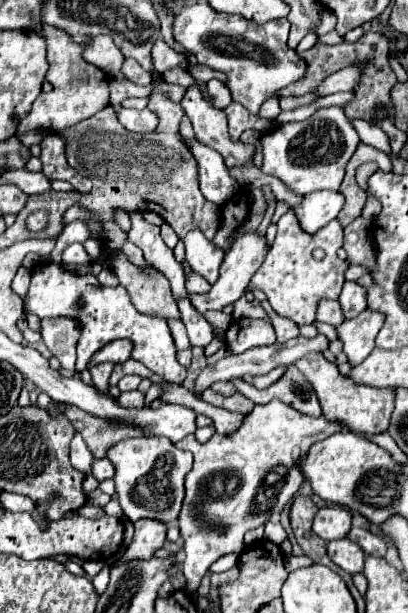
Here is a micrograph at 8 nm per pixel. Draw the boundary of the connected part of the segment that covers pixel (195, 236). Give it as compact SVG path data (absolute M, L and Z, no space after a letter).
M190 230L184 236L184 244L186 244L186 260L190 262L192 270L204 276L210 284L214 284L218 280L218 272L224 262L224 252L218 250L218 246L214 246L210 240L206 240L200 230Z

